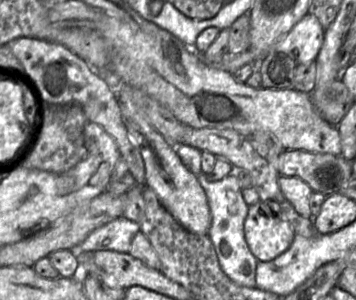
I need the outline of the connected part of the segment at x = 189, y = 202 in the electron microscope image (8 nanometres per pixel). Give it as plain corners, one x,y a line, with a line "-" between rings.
117,95
118,104
121,111
122,120
135,145
140,151
145,167
145,185
152,189
157,195
164,208
188,231
195,234
208,235
211,225
211,214
208,206
206,193
197,177
182,163
176,151
169,144
162,134
160,134
135,108
131,101
121,101

